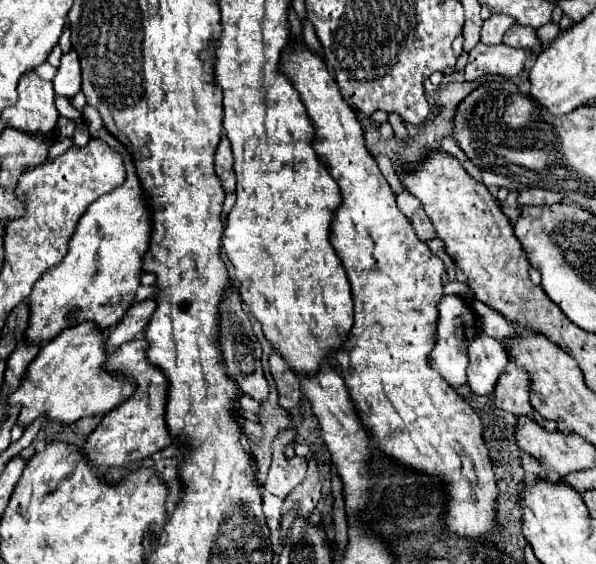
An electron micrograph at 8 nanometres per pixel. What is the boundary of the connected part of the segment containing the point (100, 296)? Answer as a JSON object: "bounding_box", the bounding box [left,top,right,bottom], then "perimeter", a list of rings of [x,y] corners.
{"bounding_box":[25,104,151,344],"perimeter":[[[87,104],[83,108],[83,118],[89,124],[91,138],[105,140],[123,156],[127,180],[87,208],[85,216],[79,220],[73,240],[69,242],[69,254],[61,260],[61,264],[49,268],[49,272],[37,280],[31,292],[31,320],[25,332],[25,342],[29,344],[47,342],[57,336],[57,332],[85,320],[93,320],[101,330],[115,326],[131,308],[141,284],[143,256],[149,250],[151,236],[151,210],[147,196],[137,178],[133,156],[113,134],[105,130],[97,108]]]}

